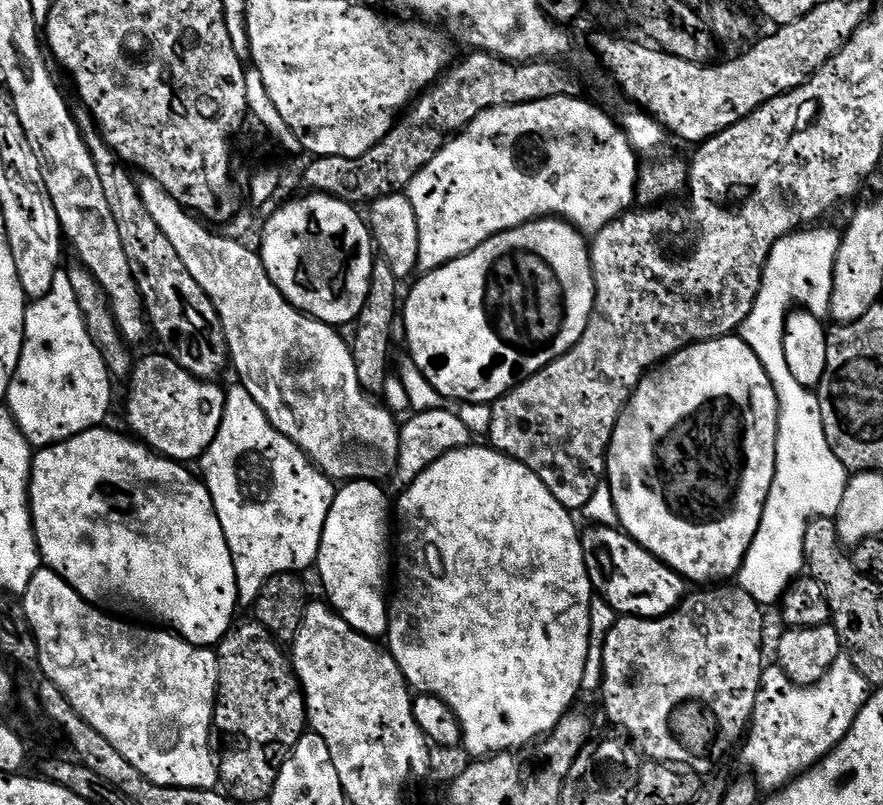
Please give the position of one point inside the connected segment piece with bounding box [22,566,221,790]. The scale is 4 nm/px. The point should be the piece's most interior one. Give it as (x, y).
(152, 695)

